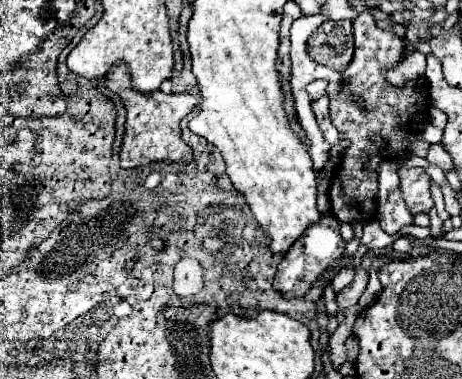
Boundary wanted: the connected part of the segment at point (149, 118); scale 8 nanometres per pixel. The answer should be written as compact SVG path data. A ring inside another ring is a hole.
M118 63L110 73L106 73L106 87L110 87L114 93L118 93L126 105L126 133L122 141L122 151L120 151L120 165L124 169L134 169L148 165L152 161L192 161L192 149L188 143L182 139L180 133L180 121L194 109L198 99L194 95L182 93L138 93L130 85L130 73L126 65Z

